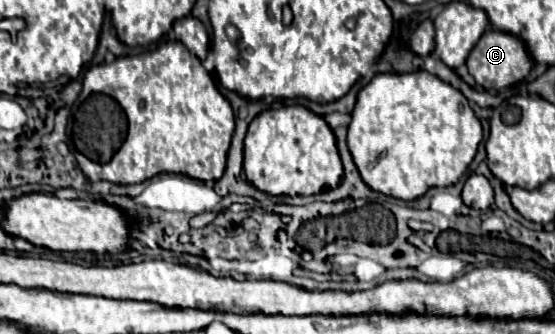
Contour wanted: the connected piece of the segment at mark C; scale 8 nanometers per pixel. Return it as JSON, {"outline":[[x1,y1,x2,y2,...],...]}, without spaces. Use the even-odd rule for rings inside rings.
{"outline":[[489,28,481,38,479,42,473,46,469,58,467,58,467,68,469,68,469,74,475,78,475,82,479,86,483,86,485,90,493,88,493,90,501,90,501,88,507,88,515,82,521,82,527,78,529,70,533,66,533,60,527,52,527,48,523,46,523,42,511,34,505,34,505,32,499,32,499,30,493,30]]}

